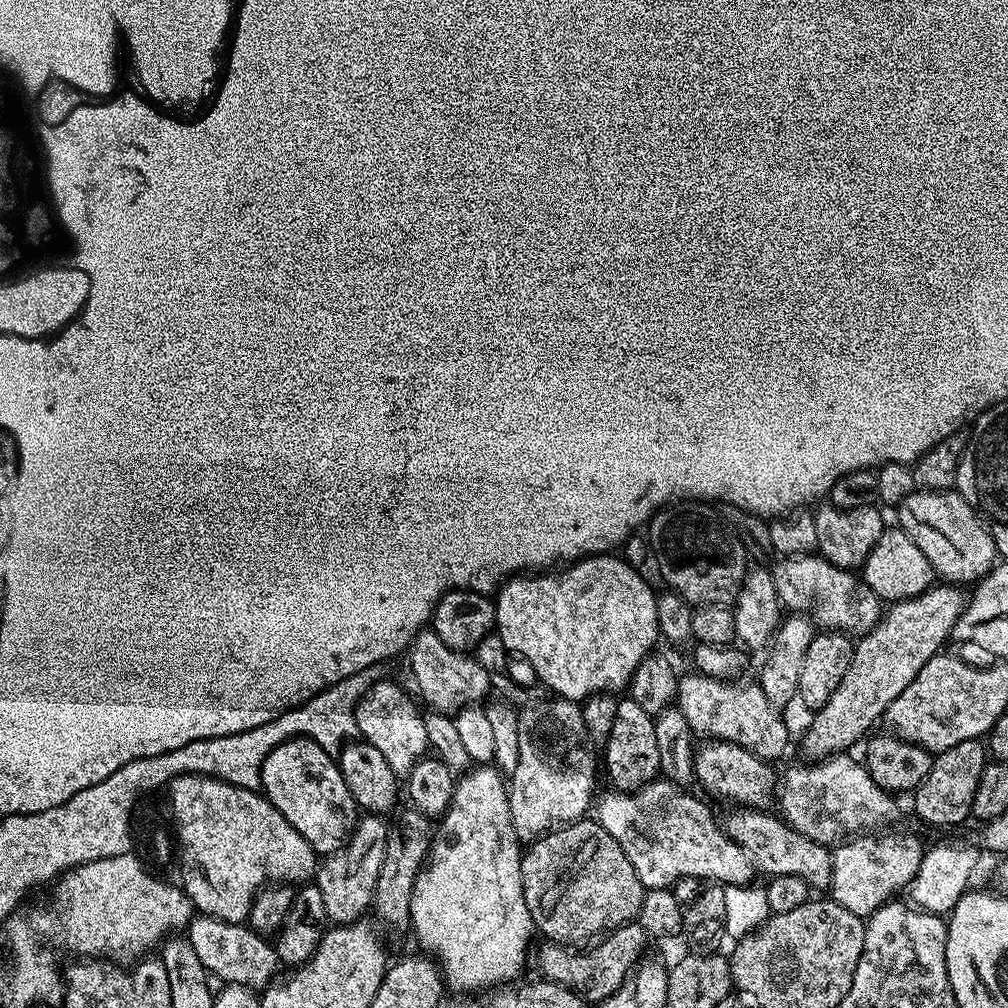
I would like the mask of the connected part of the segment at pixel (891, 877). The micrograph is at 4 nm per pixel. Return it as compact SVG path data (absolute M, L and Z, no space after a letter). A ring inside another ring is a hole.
M888 830L880 834L856 834L851 838L845 839L843 842L835 845L831 849L832 854L832 883L830 885L830 896L831 899L837 900L842 906L846 906L846 910L850 910L850 914L858 914L861 918L867 918L872 915L873 912L879 910L881 906L886 903L889 903L893 899L892 896L896 891L907 889L908 884L914 878L914 874L918 874L918 866L922 862L922 858L924 857L924 853L926 851L925 845L920 845L920 840L916 836L911 836L908 832L892 832L896 830Z

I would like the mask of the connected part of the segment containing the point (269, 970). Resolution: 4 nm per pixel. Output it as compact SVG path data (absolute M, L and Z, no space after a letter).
M198 914L186 926L186 939L207 972L220 976L225 983L262 990L277 975L276 968L280 966L280 959L275 947L269 941L267 943L261 933L253 931L247 925L227 923L213 916Z

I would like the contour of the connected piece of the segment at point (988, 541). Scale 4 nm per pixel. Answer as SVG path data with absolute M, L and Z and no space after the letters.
M917 490L898 506L899 527L912 539L914 546L926 554L932 568L948 582L979 581L992 571L998 560L996 542L988 525L955 490Z

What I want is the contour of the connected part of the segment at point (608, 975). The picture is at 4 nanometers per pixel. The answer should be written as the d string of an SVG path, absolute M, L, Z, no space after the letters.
M625 922L615 930L609 931L604 938L597 948L592 948L589 952L578 952L576 948L569 948L553 941L543 941L537 954L534 954L541 970L539 973L547 980L570 986L579 992L585 1001L605 1000L607 996L614 994L614 990L618 990L618 986L622 986L628 973L640 963L645 955L644 947L650 943L650 937L640 923Z

